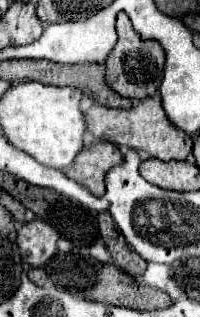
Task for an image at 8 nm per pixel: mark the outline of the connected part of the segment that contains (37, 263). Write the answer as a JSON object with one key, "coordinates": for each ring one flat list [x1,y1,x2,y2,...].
{"coordinates":[[36,218,32,222,26,222,18,230,18,240,16,242,18,242,22,258,30,266,40,268,56,254,58,238,60,238,60,234,50,224]]}

